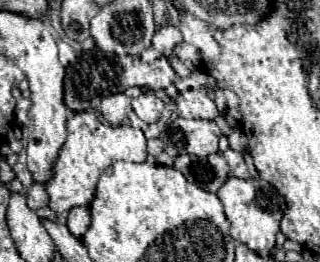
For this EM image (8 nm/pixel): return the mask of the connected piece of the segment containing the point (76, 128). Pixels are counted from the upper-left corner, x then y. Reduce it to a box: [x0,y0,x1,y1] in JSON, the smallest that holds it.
[45,112,147,214]

